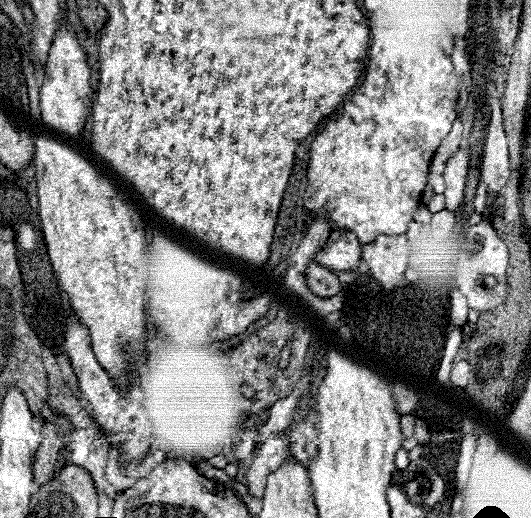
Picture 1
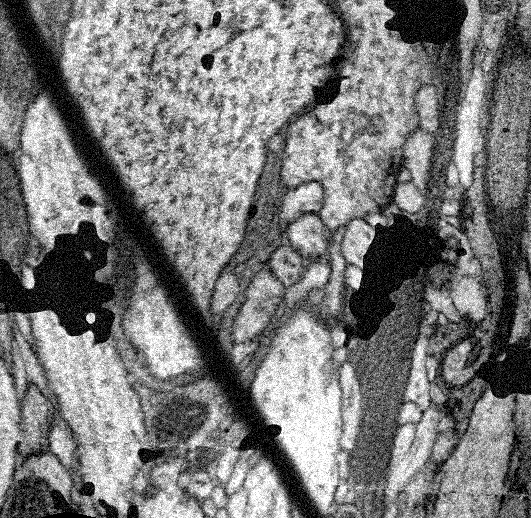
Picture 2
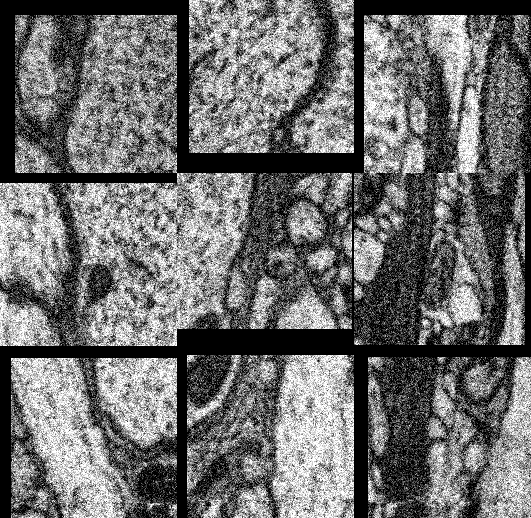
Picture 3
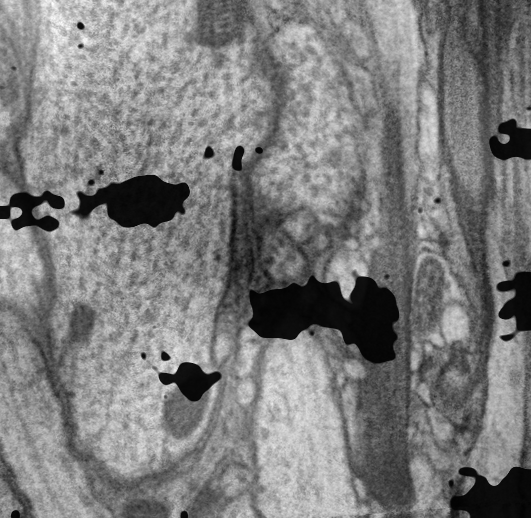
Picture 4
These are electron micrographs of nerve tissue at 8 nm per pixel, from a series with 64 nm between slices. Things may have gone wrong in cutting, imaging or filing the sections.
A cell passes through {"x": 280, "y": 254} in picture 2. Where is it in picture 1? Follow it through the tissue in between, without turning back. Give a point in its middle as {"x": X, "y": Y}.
{"x": 324, "y": 282}

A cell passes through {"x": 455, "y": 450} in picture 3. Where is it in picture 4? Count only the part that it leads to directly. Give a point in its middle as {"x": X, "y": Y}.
{"x": 444, "y": 431}

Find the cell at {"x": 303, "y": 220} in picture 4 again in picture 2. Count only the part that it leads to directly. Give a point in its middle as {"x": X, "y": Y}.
{"x": 310, "y": 196}

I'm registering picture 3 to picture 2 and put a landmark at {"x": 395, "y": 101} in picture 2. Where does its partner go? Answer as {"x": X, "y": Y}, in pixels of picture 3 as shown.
{"x": 391, "y": 127}

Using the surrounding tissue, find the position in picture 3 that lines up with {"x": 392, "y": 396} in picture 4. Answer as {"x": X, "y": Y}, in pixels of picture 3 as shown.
{"x": 417, "y": 386}

